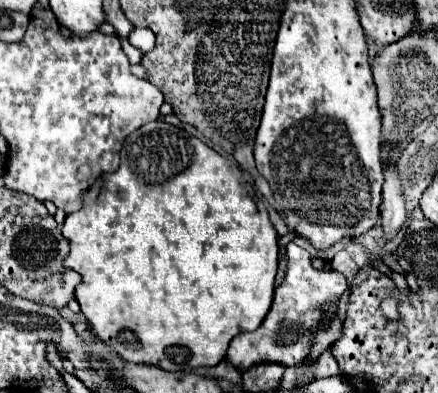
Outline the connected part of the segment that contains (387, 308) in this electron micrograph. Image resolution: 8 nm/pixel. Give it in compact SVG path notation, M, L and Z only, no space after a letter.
M386 296L380 302L380 310L382 310L382 314L384 314L386 320L396 322L400 318L400 314L398 314L398 298L396 296Z

